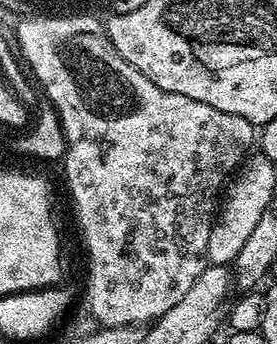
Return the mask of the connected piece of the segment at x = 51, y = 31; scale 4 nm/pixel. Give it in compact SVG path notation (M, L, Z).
M30 16L27 20L19 22L18 40L16 36L16 44L20 49L20 56L24 61L25 67L32 73L33 79L37 81L40 88L40 83L42 83L43 89L41 88L41 91L44 93L44 96L44 91L46 91L45 99L58 111L58 117L60 118L62 129L66 135L66 154L64 157L64 165L66 164L66 184L70 187L71 198L74 199L74 212L78 215L78 228L82 231L82 240L86 243L86 256L90 259L90 269L86 272L86 304L90 307L91 314L98 319L97 323L103 328L115 328L116 326L128 326L129 324L135 326L149 325L151 322L159 320L168 310L172 310L172 306L176 306L176 302L180 302L180 298L184 298L184 294L188 294L192 282L196 282L196 278L200 278L200 274L208 266L206 258L208 254L208 234L212 234L212 226L214 225L214 218L218 210L220 197L223 195L228 183L228 178L233 177L242 161L247 159L248 153L251 151L251 149L249 150L250 143L252 143L253 140L255 143L255 125L248 123L244 118L240 118L240 114L224 114L224 110L216 110L216 106L208 106L204 102L196 102L184 94L172 94L168 90L160 90L160 86L156 86L156 82L152 82L144 74L140 74L140 70L136 70L136 66L132 66L128 62L124 62L124 58L120 58L120 54L111 46L110 40L105 32L100 30L99 21L97 19L94 21L90 16Z

